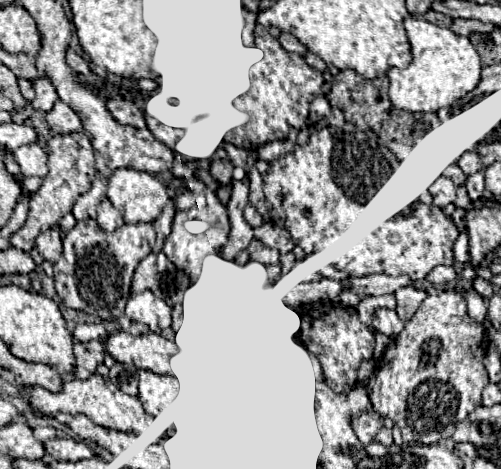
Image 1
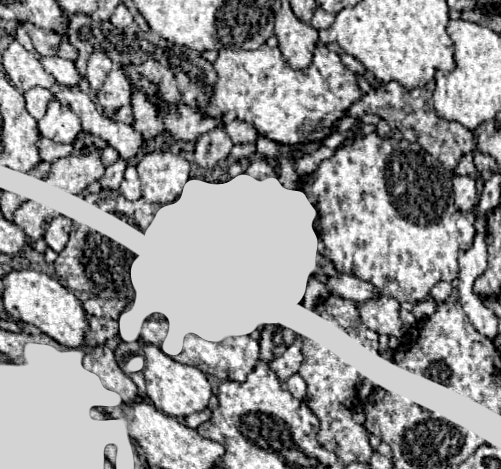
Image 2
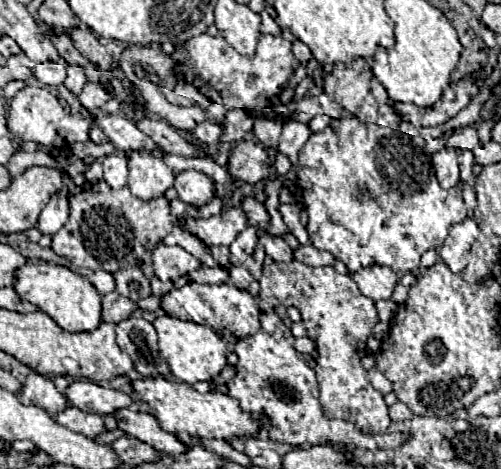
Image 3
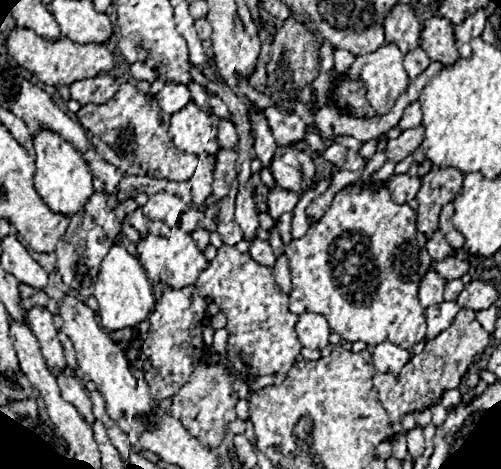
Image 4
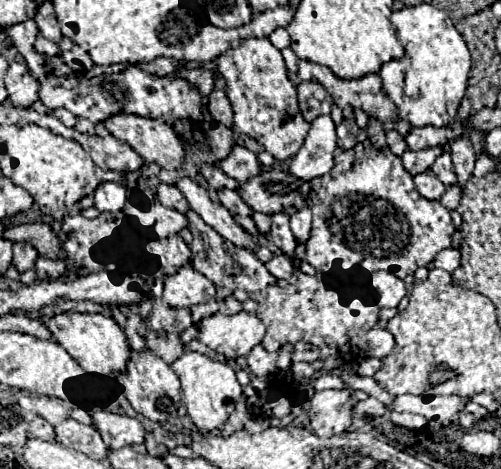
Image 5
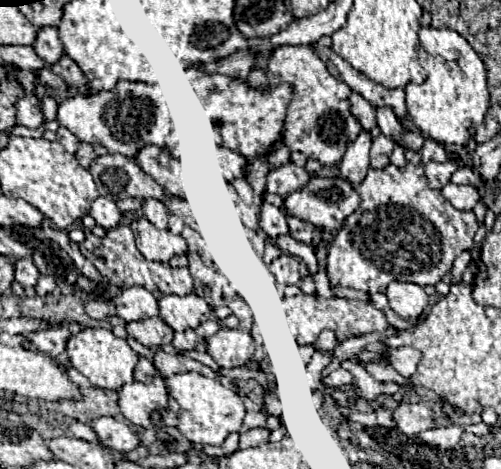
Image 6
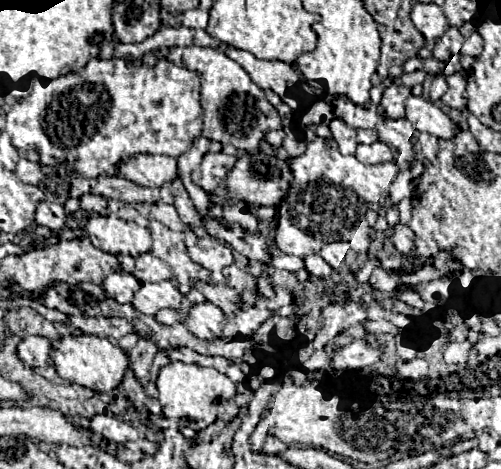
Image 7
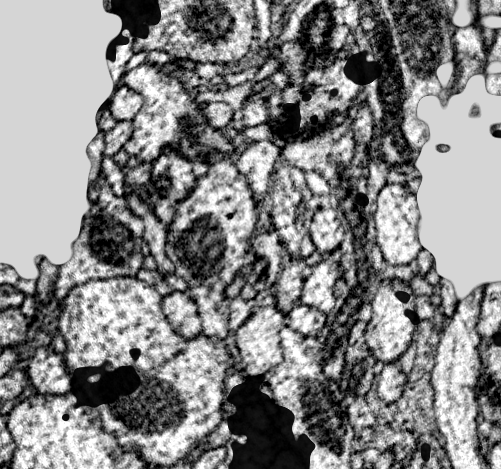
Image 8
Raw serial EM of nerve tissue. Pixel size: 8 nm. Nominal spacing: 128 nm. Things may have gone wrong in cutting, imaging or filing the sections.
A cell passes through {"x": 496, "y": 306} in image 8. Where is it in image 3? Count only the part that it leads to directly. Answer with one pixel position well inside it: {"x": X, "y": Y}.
{"x": 39, "y": 391}

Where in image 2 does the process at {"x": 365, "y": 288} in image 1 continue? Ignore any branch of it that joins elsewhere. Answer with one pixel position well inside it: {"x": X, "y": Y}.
{"x": 350, "y": 288}

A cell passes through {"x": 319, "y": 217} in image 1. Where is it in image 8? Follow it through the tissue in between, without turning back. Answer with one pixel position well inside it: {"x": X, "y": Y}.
{"x": 169, "y": 117}

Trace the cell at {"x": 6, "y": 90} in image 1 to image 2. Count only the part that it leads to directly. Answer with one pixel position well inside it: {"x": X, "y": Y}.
{"x": 45, "y": 42}

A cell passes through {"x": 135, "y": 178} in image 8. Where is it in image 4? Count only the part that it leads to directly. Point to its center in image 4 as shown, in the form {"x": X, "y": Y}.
{"x": 404, "y": 188}

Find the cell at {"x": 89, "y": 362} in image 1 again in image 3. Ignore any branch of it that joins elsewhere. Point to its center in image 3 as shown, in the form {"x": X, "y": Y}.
{"x": 115, "y": 309}

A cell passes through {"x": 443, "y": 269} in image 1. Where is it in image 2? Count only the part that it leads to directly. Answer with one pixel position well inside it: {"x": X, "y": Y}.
{"x": 440, "y": 293}

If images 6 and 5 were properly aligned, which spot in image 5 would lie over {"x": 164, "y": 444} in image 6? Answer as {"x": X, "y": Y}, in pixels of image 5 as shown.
{"x": 168, "y": 436}

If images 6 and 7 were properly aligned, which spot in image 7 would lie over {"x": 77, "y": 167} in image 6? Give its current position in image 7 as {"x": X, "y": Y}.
{"x": 18, "y": 176}

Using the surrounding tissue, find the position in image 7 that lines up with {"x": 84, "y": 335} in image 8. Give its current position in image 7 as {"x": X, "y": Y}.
{"x": 156, "y": 68}

